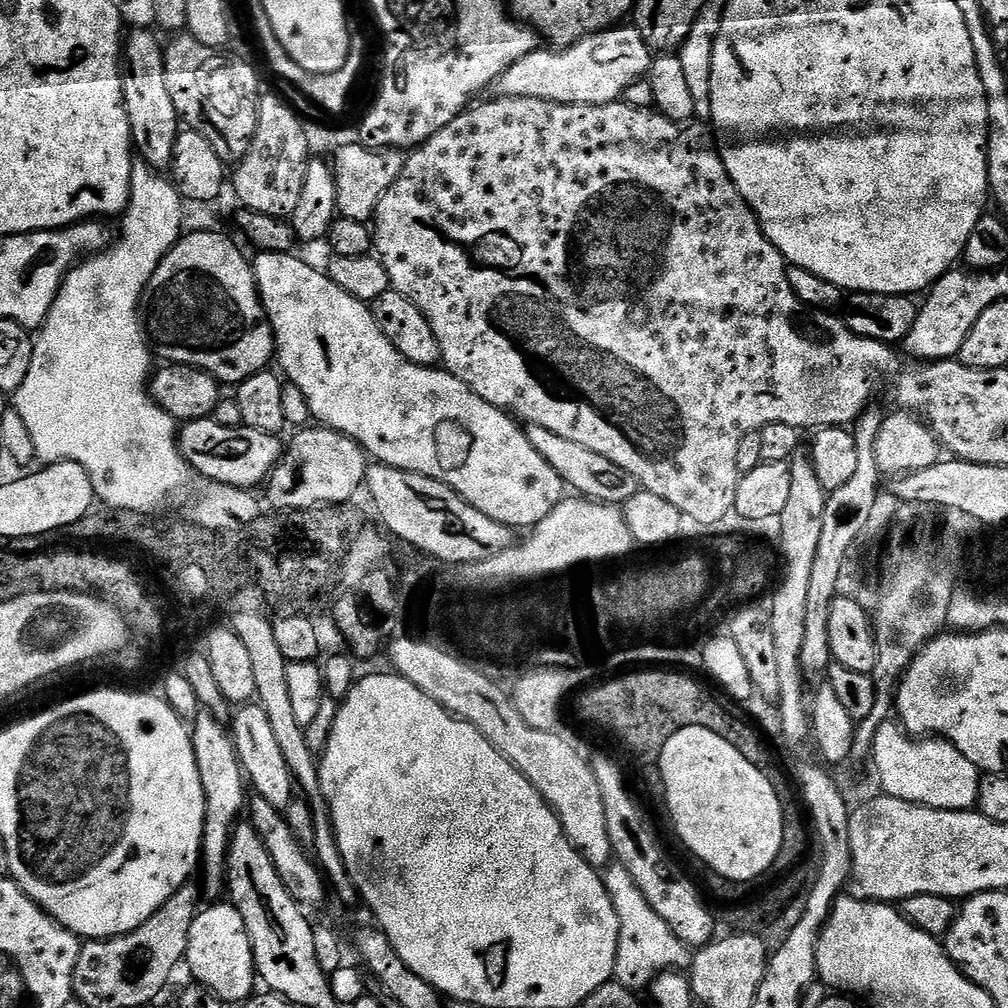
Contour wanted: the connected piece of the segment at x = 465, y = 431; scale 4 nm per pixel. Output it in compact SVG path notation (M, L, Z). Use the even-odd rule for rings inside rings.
M256 252L254 267L256 285L260 290L260 301L264 304L264 313L272 323L272 333L276 336L278 364L280 360L281 366L288 371L287 379L294 386L298 386L298 390L302 390L302 394L306 394L306 402L312 411L313 421L358 442L373 461L386 466L394 466L398 470L422 474L426 478L434 478L438 482L450 486L467 504L474 506L474 510L482 510L482 514L486 514L486 518L494 518L494 522L502 522L513 530L519 530L519 528L528 530L541 523L565 498L566 485L560 481L558 474L554 474L554 470L546 462L546 458L542 458L542 454L538 454L538 450L534 450L534 446L530 446L525 429L509 413L490 406L490 402L482 402L482 398L478 398L472 393L470 386L466 386L458 378L451 376L449 372L444 371L443 367L419 368L414 362L402 358L402 354L398 354L398 350L394 350L394 346L390 346L386 334L382 334L382 330L378 330L378 322L374 322L371 307L365 301L346 294L346 290L342 290L342 286L334 286L327 271L320 269L319 272L314 265L299 260L296 254L278 254L277 252Z

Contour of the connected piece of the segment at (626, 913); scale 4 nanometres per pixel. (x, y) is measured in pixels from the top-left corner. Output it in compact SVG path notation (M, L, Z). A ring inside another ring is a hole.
M613 862L603 869L602 879L610 894L610 902L614 902L614 914L618 914L615 983L633 990L648 990L663 972L683 973L691 969L693 949L684 944L682 938L678 938L678 934L666 926L666 921L658 915L658 910L646 902L646 894L642 894L634 878L630 878L630 870Z

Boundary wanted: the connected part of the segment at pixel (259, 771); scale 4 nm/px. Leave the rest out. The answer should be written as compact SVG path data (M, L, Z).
M256 702L243 705L237 712L240 713L237 716L235 713L231 717L230 731L232 741L236 743L236 753L244 768L247 783L250 785L251 791L255 795L266 798L266 802L270 802L270 806L286 810L292 805L294 799L294 781L292 771L286 766L286 758L282 758L282 750L274 738L270 718L266 718L266 710Z

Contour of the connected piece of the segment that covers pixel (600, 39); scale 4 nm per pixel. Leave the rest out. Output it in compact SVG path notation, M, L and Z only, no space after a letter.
M613 26L603 32L583 36L575 44L553 50L544 46L526 54L508 71L500 75L500 96L538 98L559 104L614 104L628 89L641 83L651 73L653 49L648 47L639 27Z

